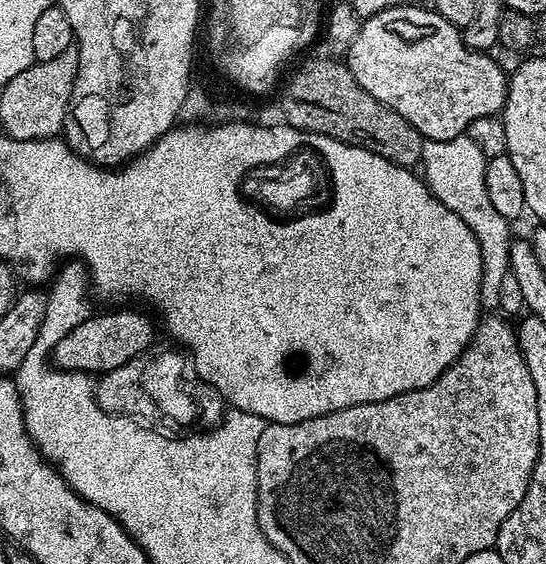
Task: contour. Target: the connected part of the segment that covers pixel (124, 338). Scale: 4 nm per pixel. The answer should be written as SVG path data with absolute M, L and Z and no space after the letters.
M117 310L114 314L94 313L83 324L71 328L71 332L67 332L67 336L55 344L51 362L58 370L74 370L80 374L100 376L146 353L154 345L152 342L153 322L147 315L137 310Z

